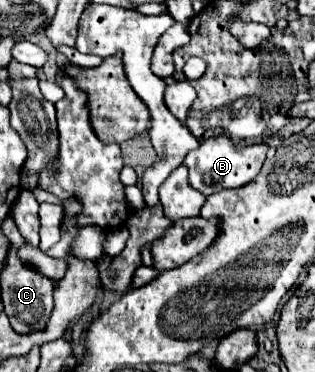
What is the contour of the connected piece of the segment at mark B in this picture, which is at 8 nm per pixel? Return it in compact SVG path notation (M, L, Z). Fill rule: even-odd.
M219 135L219 137L211 137L211 139L203 141L197 149L193 149L193 153L187 153L183 163L189 169L189 183L195 189L199 189L203 195L211 195L221 189L233 189L233 187L241 187L241 185L253 181L259 175L261 165L265 163L267 151L269 151L269 145L265 145L265 143L237 149L229 141L229 137Z

